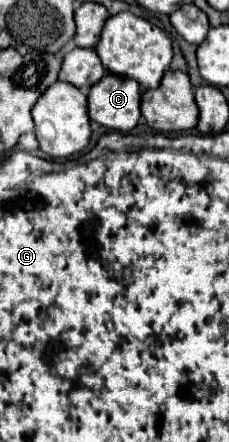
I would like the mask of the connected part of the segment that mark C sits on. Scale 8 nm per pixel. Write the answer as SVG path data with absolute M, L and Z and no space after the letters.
M104 74L102 80L90 88L88 114L92 122L104 126L106 130L130 132L140 120L140 84L126 76Z

